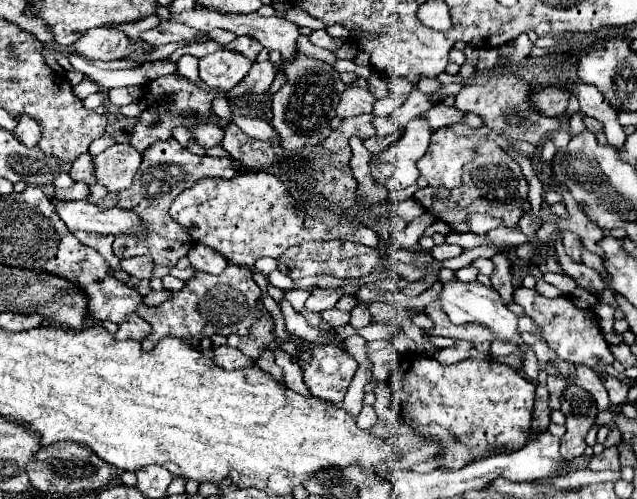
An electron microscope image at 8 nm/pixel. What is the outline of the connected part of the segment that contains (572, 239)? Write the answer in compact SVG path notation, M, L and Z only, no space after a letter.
M561 231L563 235L563 247L565 247L565 253L573 259L573 261L581 261L581 239L571 233L571 231Z

